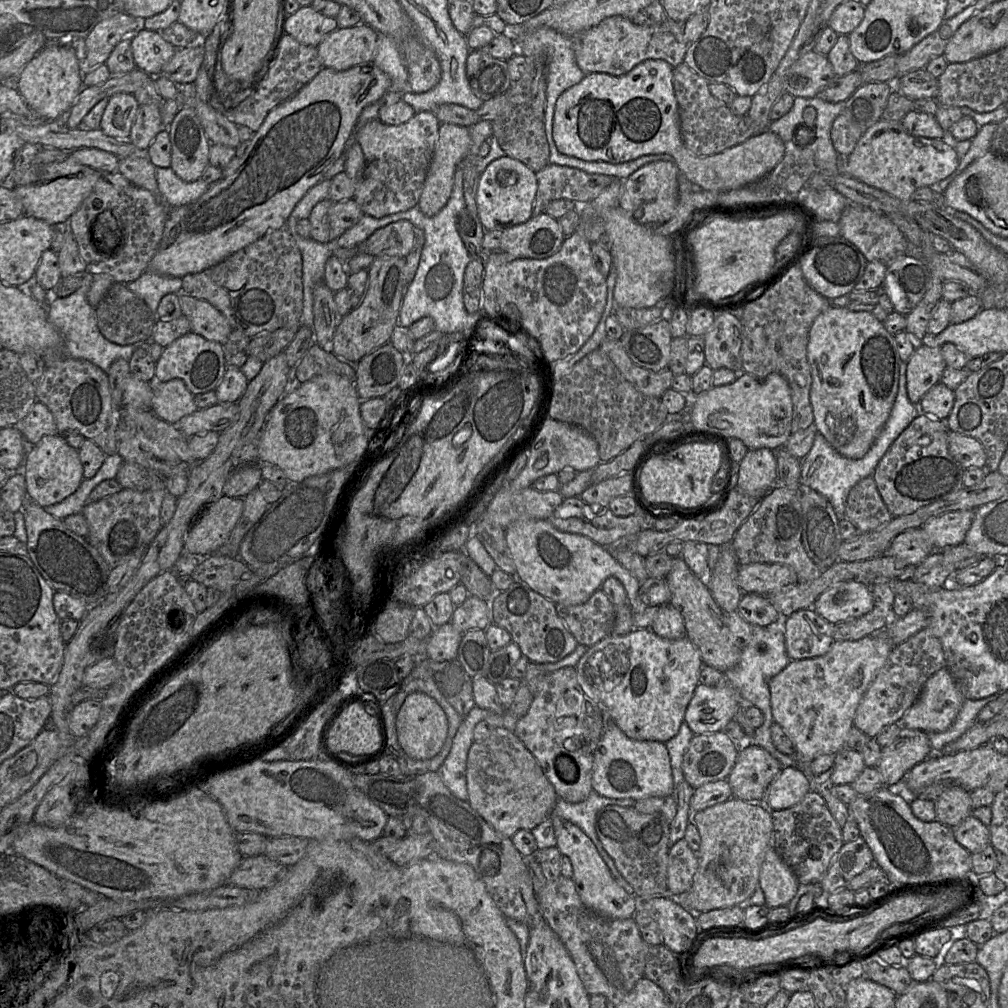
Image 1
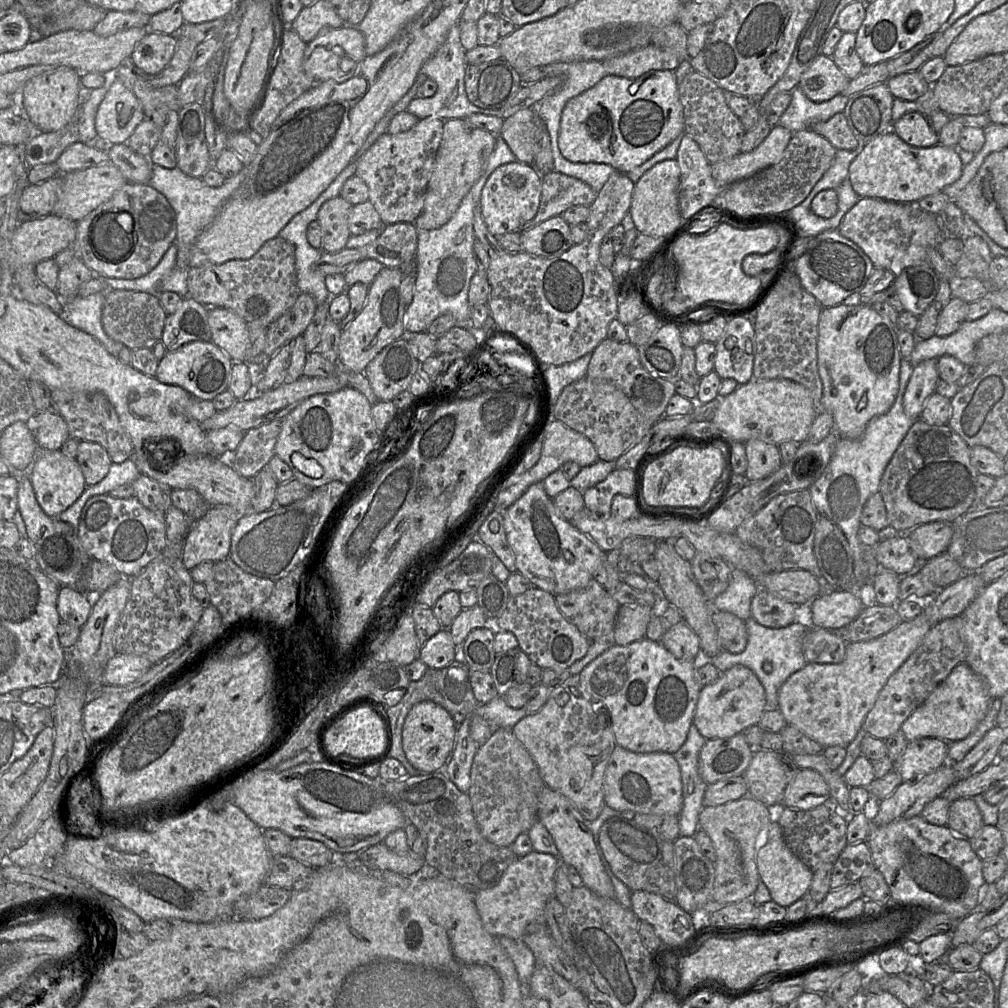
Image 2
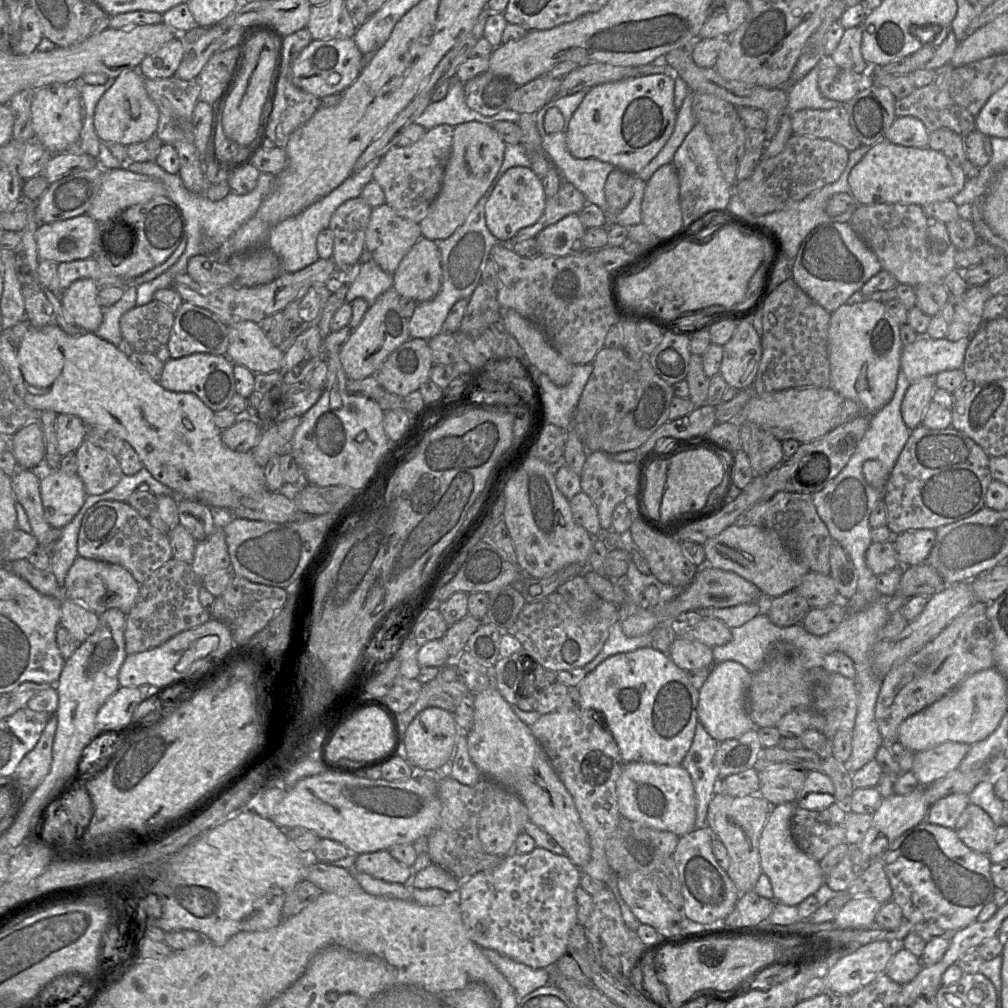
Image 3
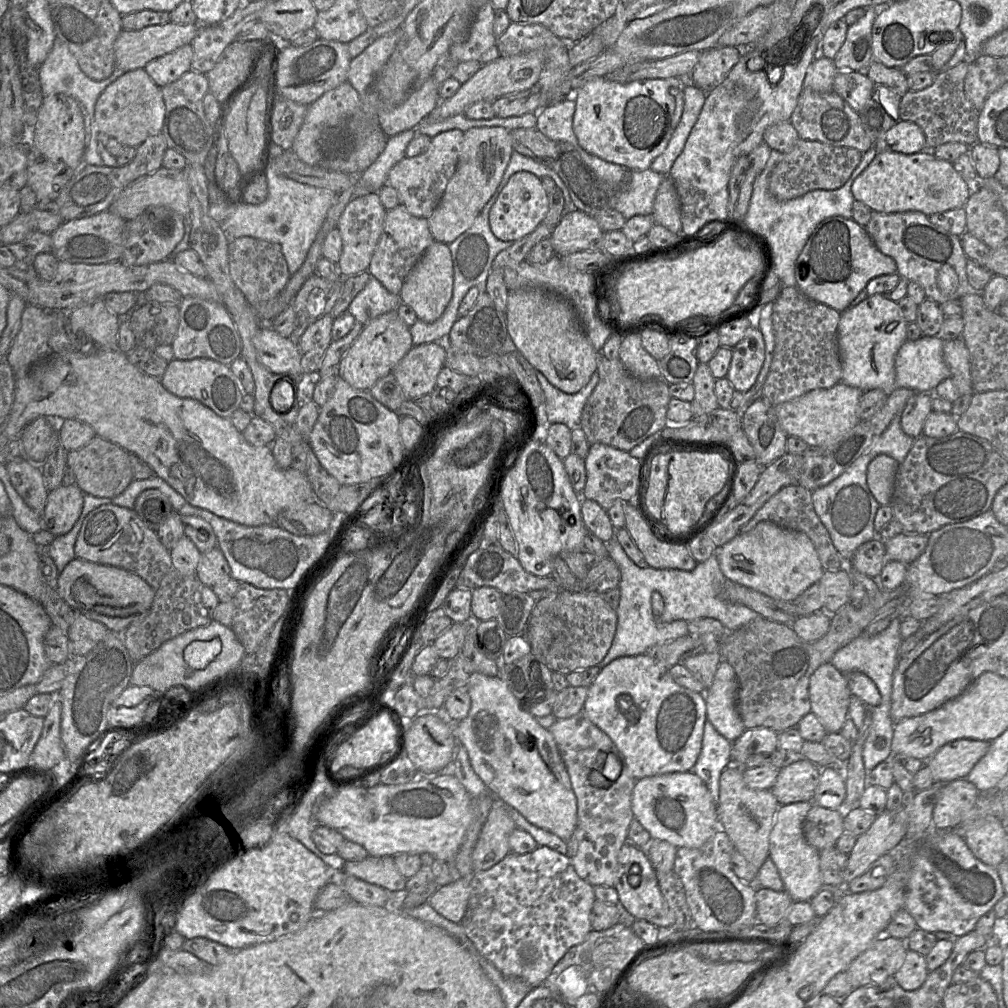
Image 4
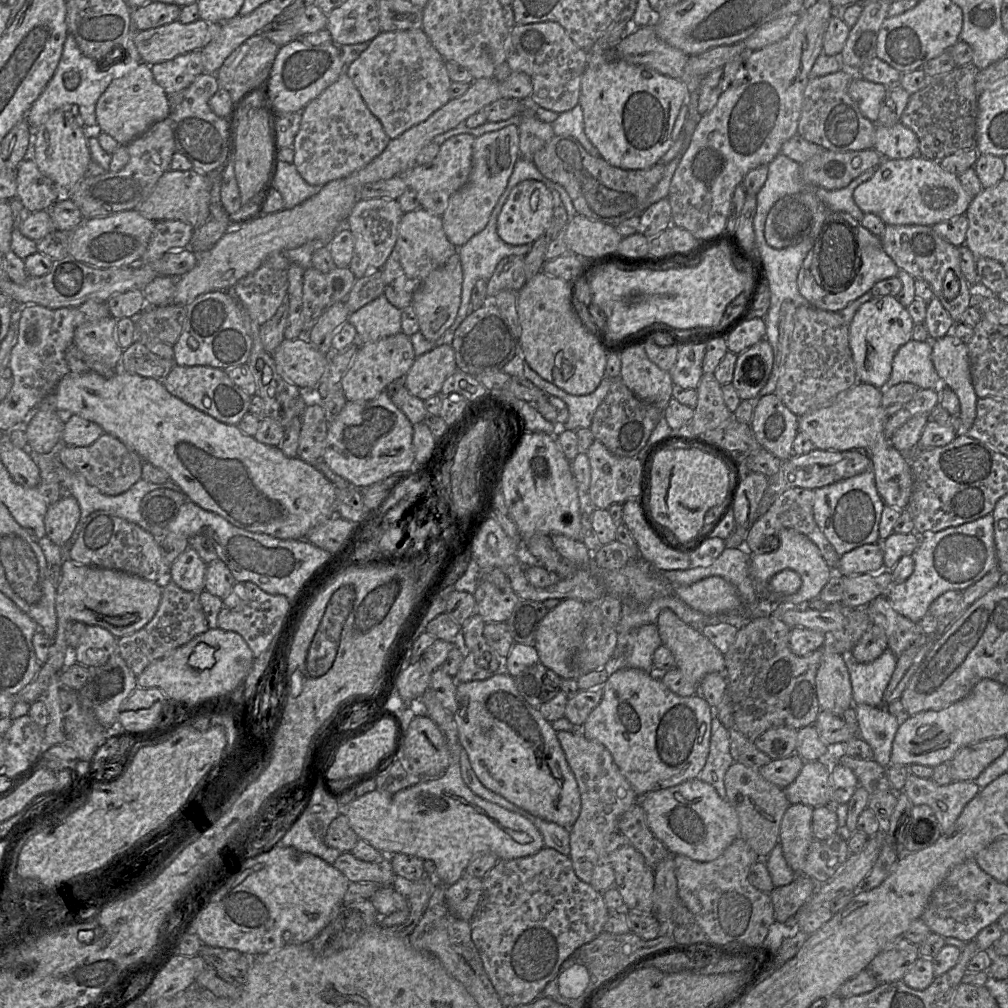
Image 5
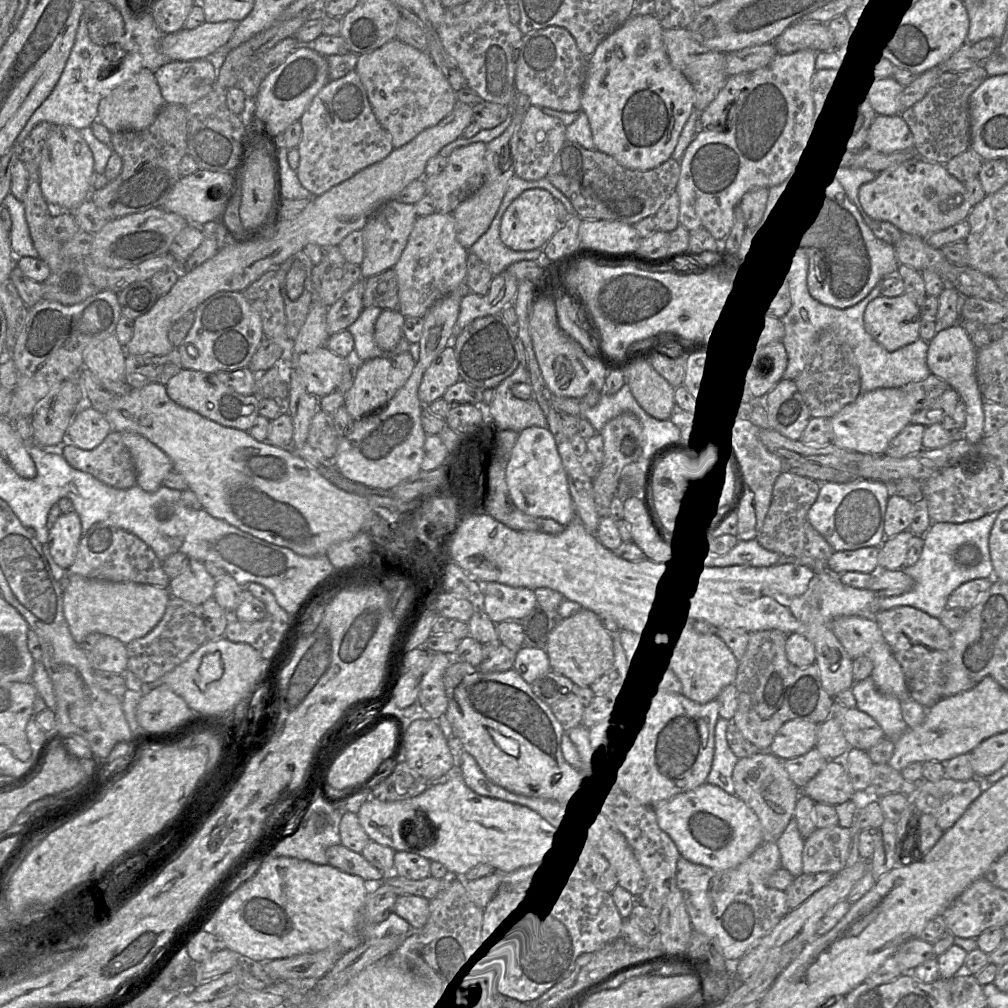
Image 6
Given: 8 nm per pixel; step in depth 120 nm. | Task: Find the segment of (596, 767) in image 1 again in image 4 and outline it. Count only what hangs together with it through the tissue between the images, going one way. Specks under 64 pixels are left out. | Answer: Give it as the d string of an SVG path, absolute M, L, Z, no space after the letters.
M691 771L637 780L632 794L632 811L652 838L667 841L677 848L699 848L720 830L717 804L705 782Z

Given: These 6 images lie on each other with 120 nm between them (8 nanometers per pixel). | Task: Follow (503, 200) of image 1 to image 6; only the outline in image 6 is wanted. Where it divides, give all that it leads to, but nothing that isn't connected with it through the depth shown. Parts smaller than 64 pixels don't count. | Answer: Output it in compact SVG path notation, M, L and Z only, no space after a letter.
M542 188L522 192L504 212L500 225L502 242L514 251L530 251L543 248L557 231L556 199Z

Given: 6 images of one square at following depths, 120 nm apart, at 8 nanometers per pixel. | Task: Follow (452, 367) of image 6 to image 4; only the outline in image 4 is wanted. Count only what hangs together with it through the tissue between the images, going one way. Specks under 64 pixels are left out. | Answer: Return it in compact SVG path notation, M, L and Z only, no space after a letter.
M424 343L413 346L392 369L406 399L414 400L430 394L436 387L436 379L445 366L446 344Z

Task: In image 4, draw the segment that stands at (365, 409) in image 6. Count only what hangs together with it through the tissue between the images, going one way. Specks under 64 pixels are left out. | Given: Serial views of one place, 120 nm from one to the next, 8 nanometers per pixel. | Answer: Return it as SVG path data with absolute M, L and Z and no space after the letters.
M397 310L387 312L364 325L342 358L338 366L338 376L355 389L369 390L380 378L391 373L413 346L410 327L400 318Z

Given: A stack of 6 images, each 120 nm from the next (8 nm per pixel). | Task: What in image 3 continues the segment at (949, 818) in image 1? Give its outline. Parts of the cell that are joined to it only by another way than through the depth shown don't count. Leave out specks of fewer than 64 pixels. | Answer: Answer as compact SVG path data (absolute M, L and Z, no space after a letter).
M969 803L960 814L955 832L970 849L988 855L992 849L997 825L981 807Z

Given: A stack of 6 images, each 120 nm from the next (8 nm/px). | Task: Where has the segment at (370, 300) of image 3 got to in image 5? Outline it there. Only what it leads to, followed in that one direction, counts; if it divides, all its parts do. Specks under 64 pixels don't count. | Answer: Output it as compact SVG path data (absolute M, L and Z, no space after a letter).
M384 294L349 315L357 331L359 344L371 343L402 332L401 310L394 307Z

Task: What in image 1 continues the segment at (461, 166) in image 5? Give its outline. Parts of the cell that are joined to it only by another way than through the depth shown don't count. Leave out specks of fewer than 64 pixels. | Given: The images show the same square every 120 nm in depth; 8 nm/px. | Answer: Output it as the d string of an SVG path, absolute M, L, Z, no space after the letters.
M424 111L397 126L376 119L356 131L346 151L344 172L354 184L353 199L365 215L382 218L418 206L440 125L433 112Z

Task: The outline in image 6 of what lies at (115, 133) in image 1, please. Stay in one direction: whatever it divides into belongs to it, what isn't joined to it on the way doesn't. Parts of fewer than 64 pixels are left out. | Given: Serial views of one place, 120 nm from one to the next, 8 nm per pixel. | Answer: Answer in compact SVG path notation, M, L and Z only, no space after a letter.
M142 68L100 101L97 120L111 133L125 130L139 131L150 126L165 105L154 72Z

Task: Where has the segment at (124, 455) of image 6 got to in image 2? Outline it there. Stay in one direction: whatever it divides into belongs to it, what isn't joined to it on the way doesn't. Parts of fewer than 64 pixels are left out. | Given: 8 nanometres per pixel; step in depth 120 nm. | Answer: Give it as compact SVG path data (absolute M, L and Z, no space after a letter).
M90 441L79 442L76 460L82 470L86 486L99 483L108 474L113 463L103 446Z

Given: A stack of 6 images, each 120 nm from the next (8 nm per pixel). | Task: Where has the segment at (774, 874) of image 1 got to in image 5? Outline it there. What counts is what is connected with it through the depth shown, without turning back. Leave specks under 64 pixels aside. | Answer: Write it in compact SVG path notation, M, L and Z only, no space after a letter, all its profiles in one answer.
M790 804L785 811L781 824L778 843L789 867L802 874L806 855L813 841L812 807L805 804Z

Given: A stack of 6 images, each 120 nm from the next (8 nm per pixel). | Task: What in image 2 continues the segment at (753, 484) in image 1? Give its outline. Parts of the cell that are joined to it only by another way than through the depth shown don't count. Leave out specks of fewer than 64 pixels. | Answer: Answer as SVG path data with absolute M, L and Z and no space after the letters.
M751 439L745 442L745 449L748 461L745 477L748 482L764 479L782 465L779 445Z

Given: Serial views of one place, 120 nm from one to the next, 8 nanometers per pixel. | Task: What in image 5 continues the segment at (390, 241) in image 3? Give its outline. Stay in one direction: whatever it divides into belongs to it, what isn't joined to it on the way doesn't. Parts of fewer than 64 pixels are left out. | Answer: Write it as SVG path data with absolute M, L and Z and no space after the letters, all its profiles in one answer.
M422 208L404 213L398 227L396 244L383 267L379 269L387 300L399 310L411 306L413 295L424 279L457 253L458 248L445 235L441 217Z

